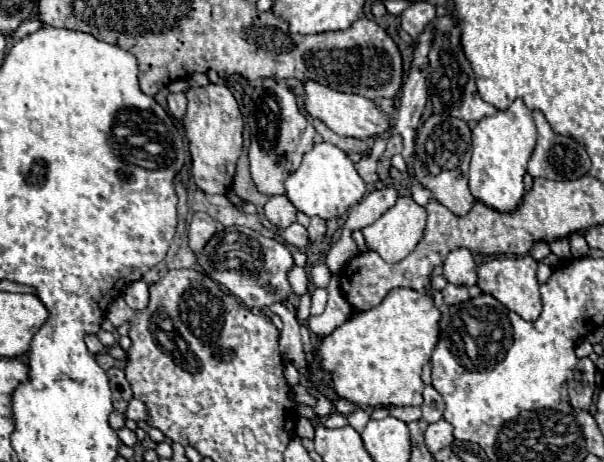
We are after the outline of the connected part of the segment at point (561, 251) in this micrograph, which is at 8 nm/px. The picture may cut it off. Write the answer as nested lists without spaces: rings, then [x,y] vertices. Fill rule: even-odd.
[[[564,237],[564,239],[558,239],[558,241],[552,241],[552,243],[550,243],[550,249],[552,249],[552,253],[554,253],[556,257],[560,257],[560,259],[564,259],[564,261],[568,261],[568,259],[570,259],[568,237]]]

